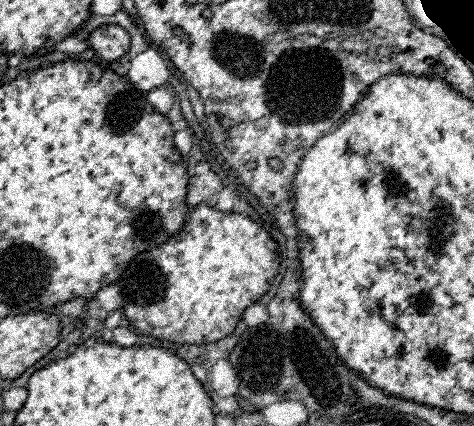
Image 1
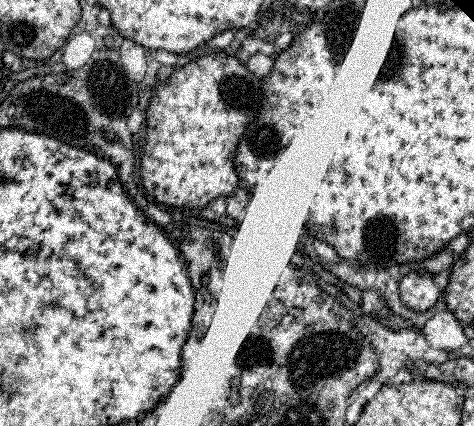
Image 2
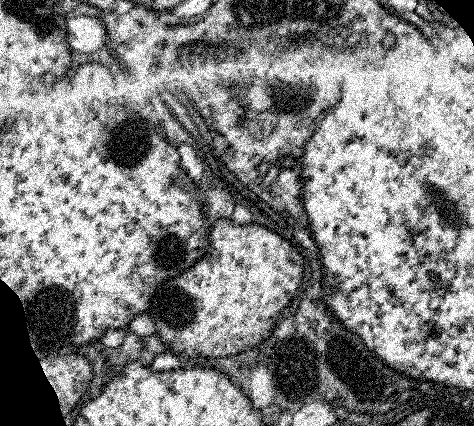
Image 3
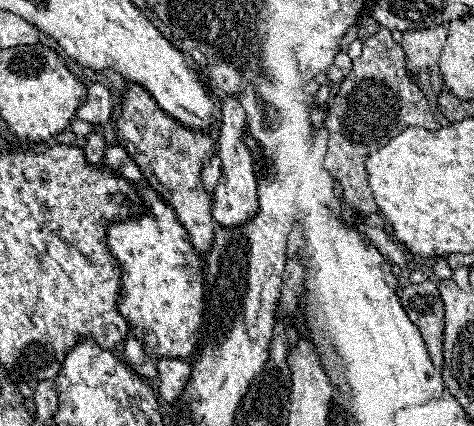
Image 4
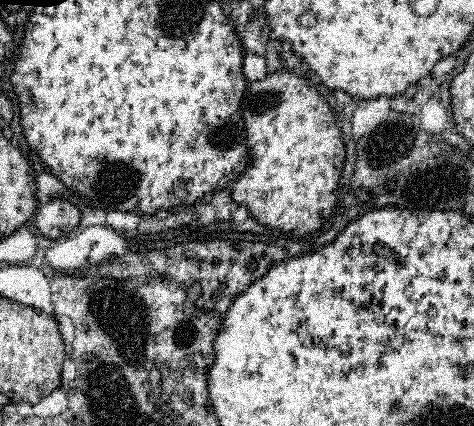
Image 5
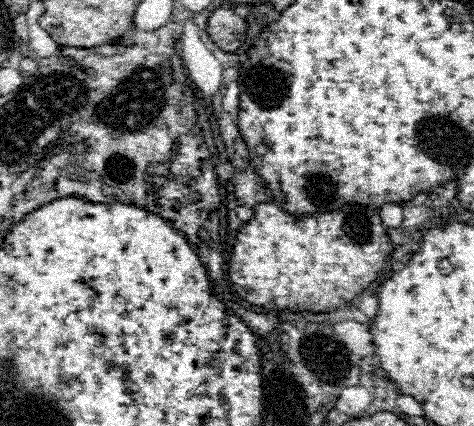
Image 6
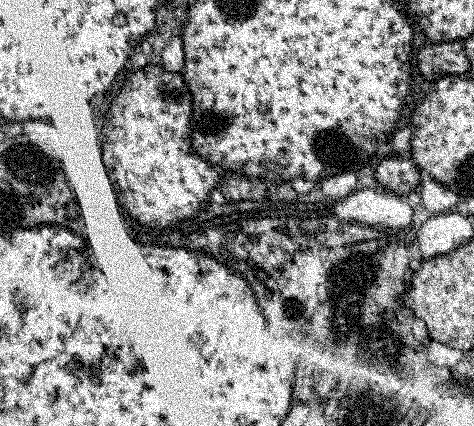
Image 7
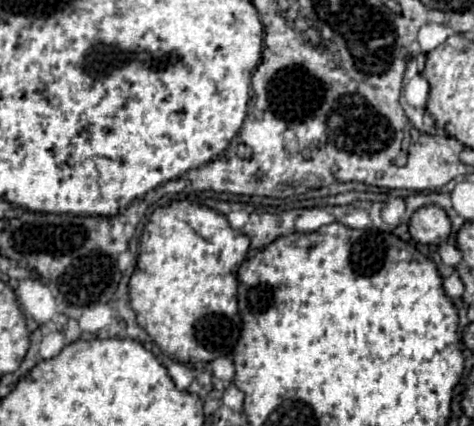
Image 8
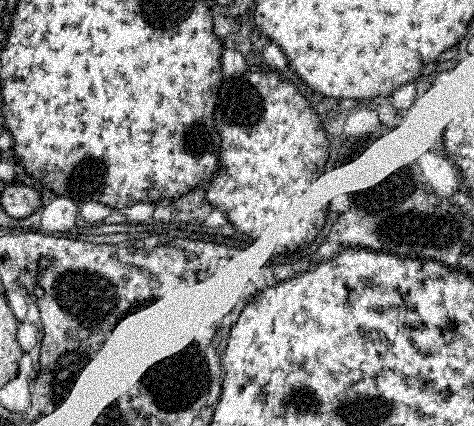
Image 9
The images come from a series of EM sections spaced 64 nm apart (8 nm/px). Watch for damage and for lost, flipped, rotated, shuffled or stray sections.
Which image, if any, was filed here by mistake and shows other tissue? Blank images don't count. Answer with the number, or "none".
4

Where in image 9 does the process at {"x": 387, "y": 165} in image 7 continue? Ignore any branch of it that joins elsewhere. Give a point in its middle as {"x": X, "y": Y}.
{"x": 20, "y": 201}

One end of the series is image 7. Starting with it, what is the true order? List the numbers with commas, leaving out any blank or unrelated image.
7, 5, 6, 2, 3, 8, 9, 1

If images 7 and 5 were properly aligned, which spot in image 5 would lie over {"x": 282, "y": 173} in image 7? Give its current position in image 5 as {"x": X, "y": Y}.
{"x": 176, "y": 200}

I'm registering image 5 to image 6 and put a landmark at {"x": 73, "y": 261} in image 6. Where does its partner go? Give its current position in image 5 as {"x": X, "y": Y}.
{"x": 274, "y": 389}

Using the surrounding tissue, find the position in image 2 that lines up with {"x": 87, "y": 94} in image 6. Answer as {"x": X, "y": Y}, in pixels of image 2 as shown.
{"x": 310, "y": 402}

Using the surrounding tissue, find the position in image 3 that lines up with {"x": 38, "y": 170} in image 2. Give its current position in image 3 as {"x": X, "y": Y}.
{"x": 392, "y": 323}

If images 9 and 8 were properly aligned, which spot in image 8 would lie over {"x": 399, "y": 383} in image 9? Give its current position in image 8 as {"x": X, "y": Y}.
{"x": 74, "y": 95}

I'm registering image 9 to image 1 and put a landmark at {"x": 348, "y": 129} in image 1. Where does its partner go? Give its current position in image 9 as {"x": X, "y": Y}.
{"x": 234, "y": 388}

